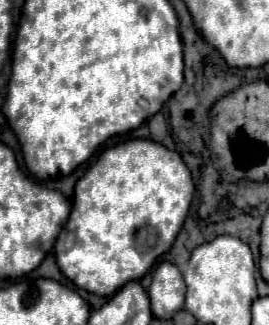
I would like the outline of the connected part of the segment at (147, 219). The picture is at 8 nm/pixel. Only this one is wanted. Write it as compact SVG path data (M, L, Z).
M135 139L103 151L97 163L75 185L73 211L55 243L59 269L77 287L103 297L113 295L129 281L139 281L151 269L155 259L171 249L187 217L193 191L193 179L181 155L161 143Z

